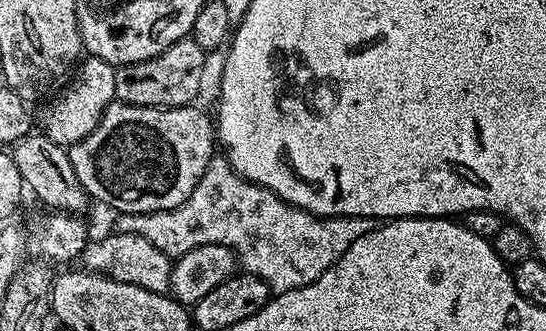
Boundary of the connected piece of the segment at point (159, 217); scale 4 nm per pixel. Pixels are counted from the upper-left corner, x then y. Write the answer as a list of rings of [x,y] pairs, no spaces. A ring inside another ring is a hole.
[[[223,155],[212,157],[211,165],[197,183],[193,195],[189,195],[189,199],[185,199],[185,203],[181,203],[176,209],[156,213],[125,213],[118,220],[118,232],[141,235],[149,239],[153,247],[157,247],[166,257],[172,259],[205,243],[218,243],[229,247],[235,252],[238,264],[246,272],[260,277],[271,288],[272,294],[293,291],[297,287],[313,283],[322,273],[329,271],[329,267],[333,267],[333,263],[337,263],[337,259],[341,259],[341,255],[345,255],[345,251],[349,251],[349,247],[353,247],[353,243],[357,243],[361,235],[374,229],[377,224],[376,218],[373,217],[318,217],[308,209],[299,209],[296,205],[282,201],[273,191],[237,175],[235,168]]]

